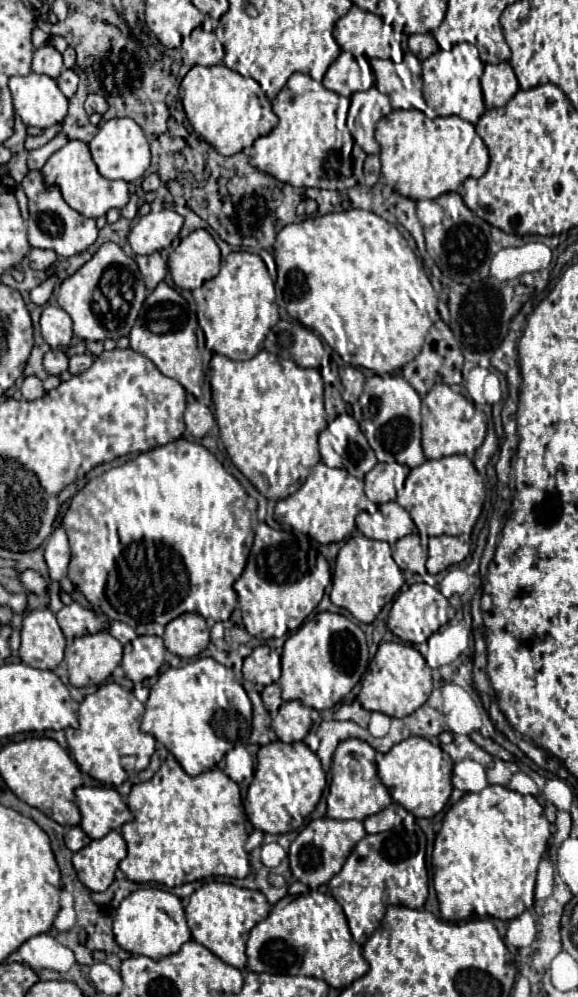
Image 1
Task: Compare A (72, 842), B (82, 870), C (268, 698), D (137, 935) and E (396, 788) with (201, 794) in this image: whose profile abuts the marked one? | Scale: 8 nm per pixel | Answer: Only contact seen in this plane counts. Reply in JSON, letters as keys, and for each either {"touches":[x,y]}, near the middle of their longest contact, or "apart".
{"A":"apart","B":{"touches":[126,850]},"C":"apart","D":{"touches":[161,886]},"E":"apart"}

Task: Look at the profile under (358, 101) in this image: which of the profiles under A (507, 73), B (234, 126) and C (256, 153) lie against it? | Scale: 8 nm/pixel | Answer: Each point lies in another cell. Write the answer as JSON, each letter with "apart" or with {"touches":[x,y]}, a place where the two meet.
{"A":"apart","B":"apart","C":{"touches":[347,115]}}

